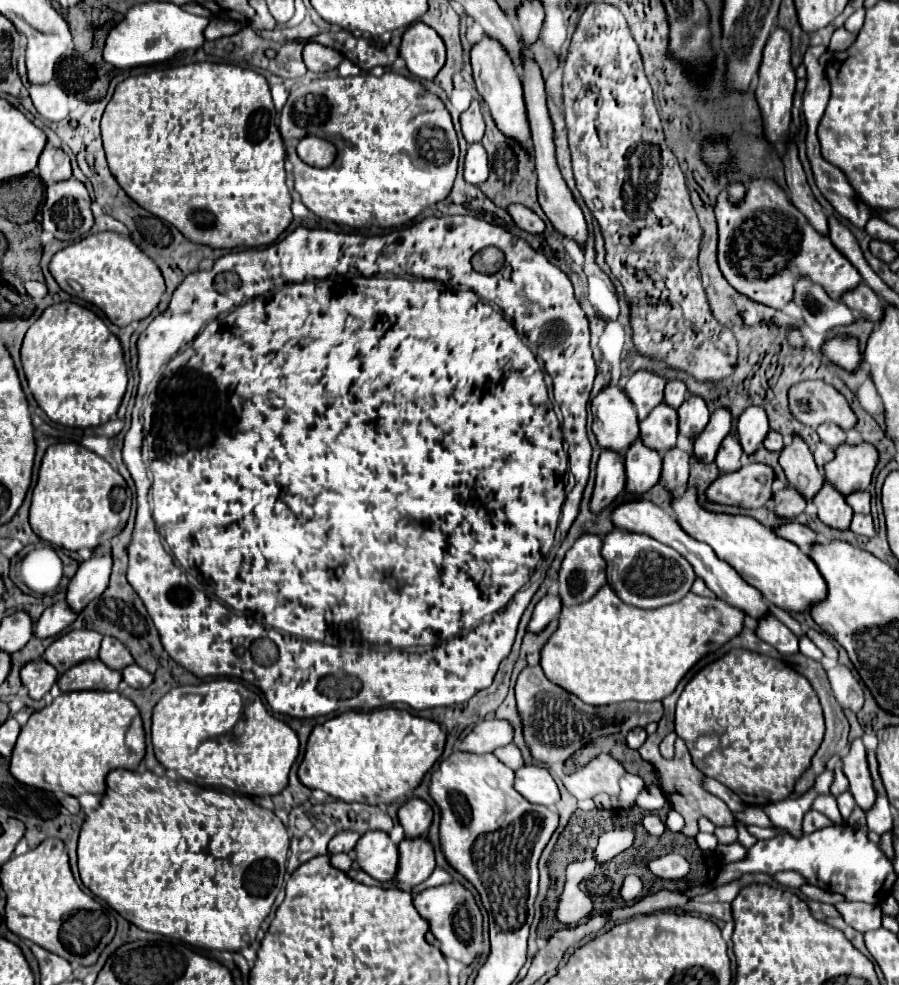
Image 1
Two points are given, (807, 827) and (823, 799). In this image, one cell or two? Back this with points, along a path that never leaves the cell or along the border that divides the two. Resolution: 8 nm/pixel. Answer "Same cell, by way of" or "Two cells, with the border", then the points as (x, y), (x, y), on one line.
Two cells, with the border (812, 809), (817, 810), (822, 814), (825, 814), (830, 820), (832, 820), (833, 823), (835, 823), (835, 825)

